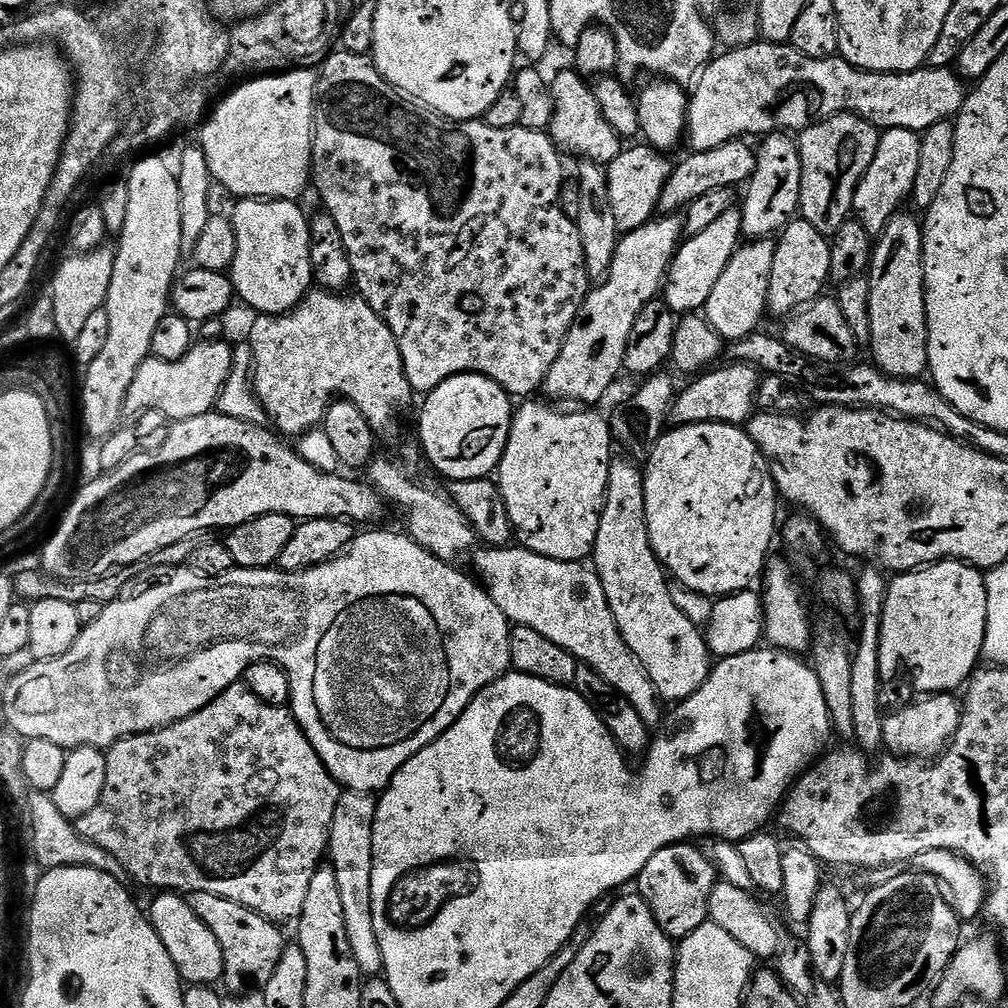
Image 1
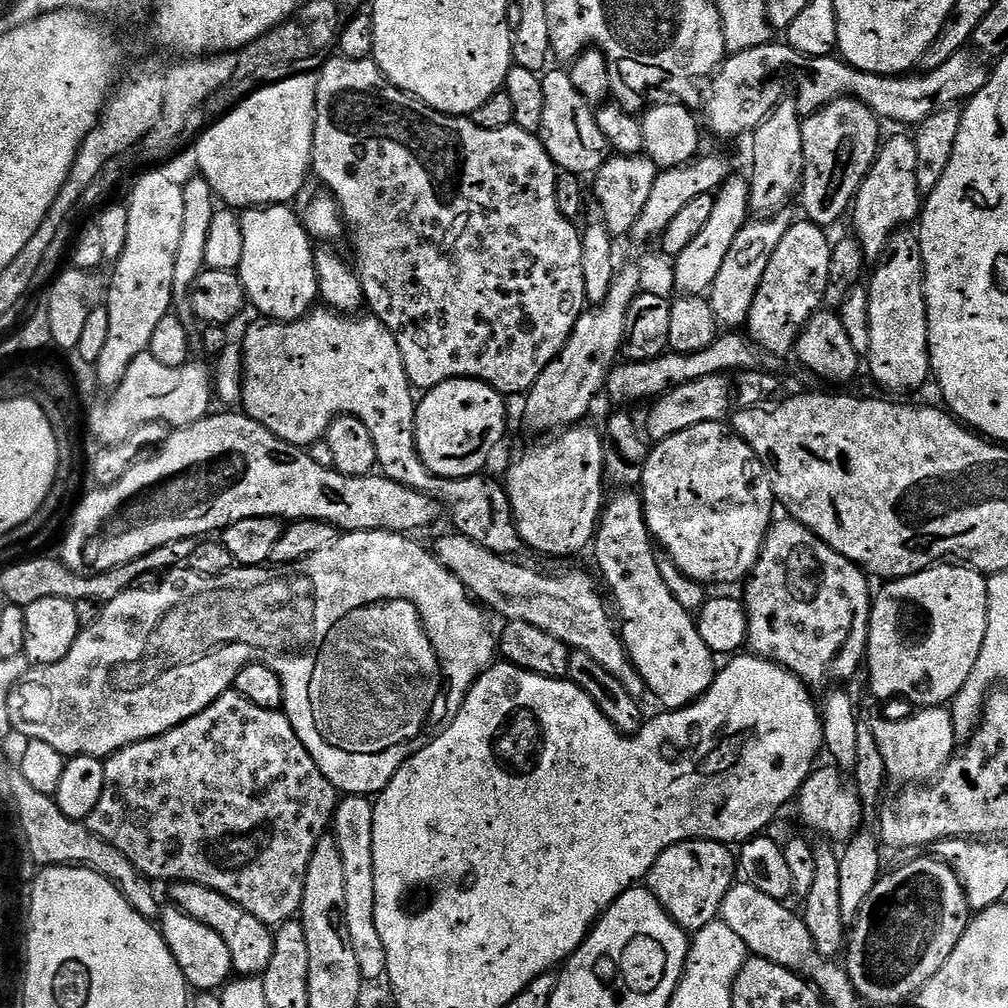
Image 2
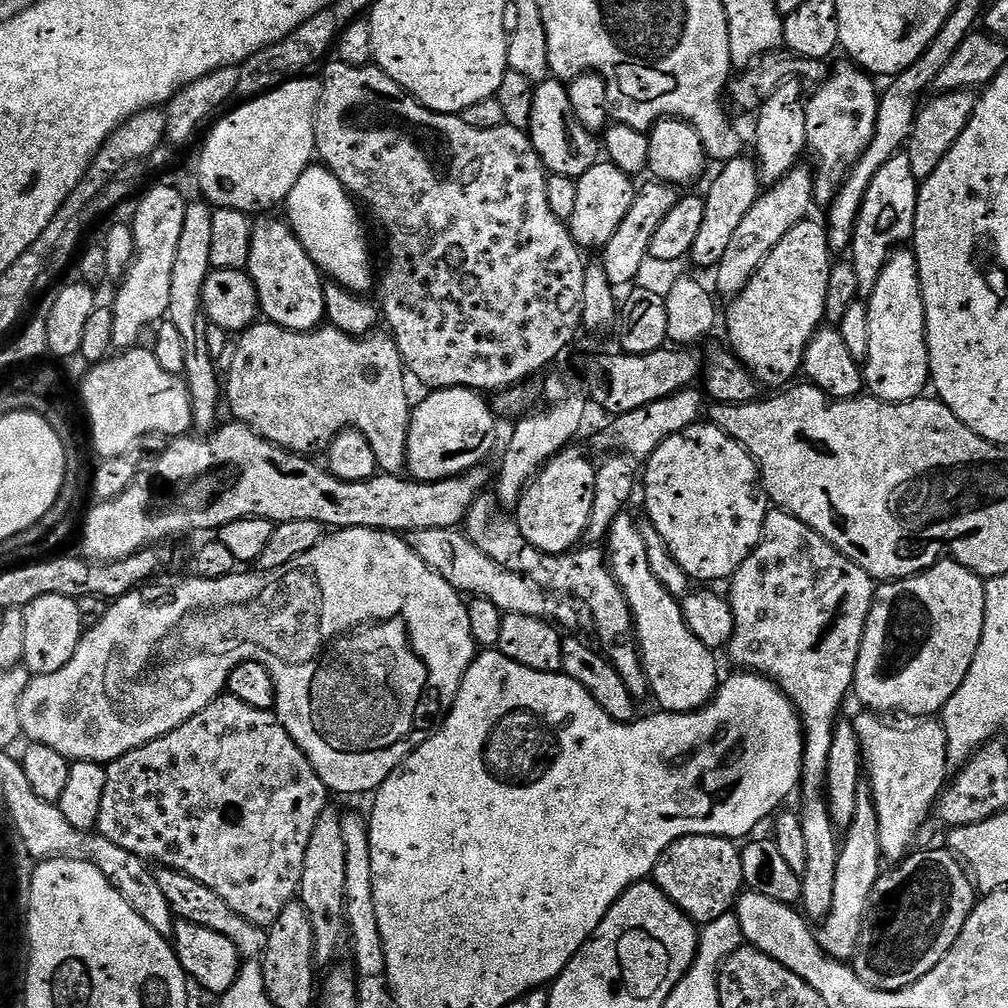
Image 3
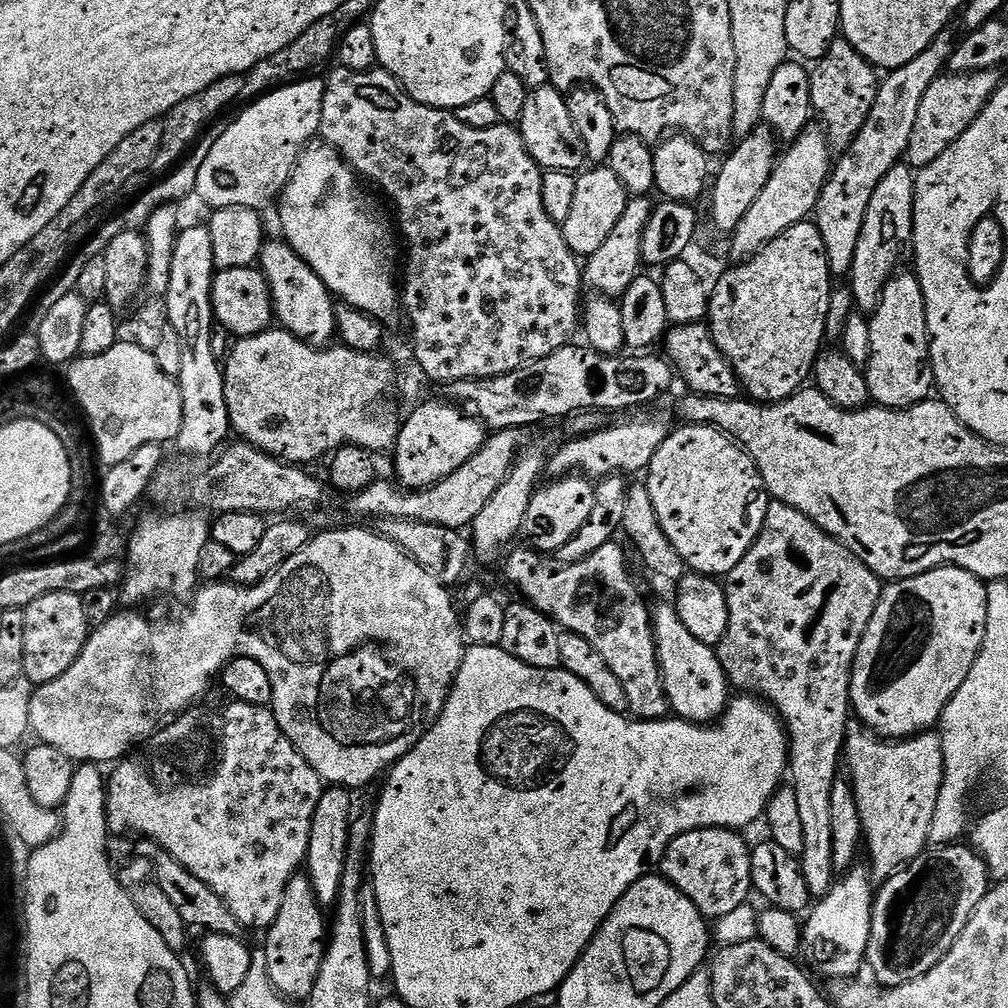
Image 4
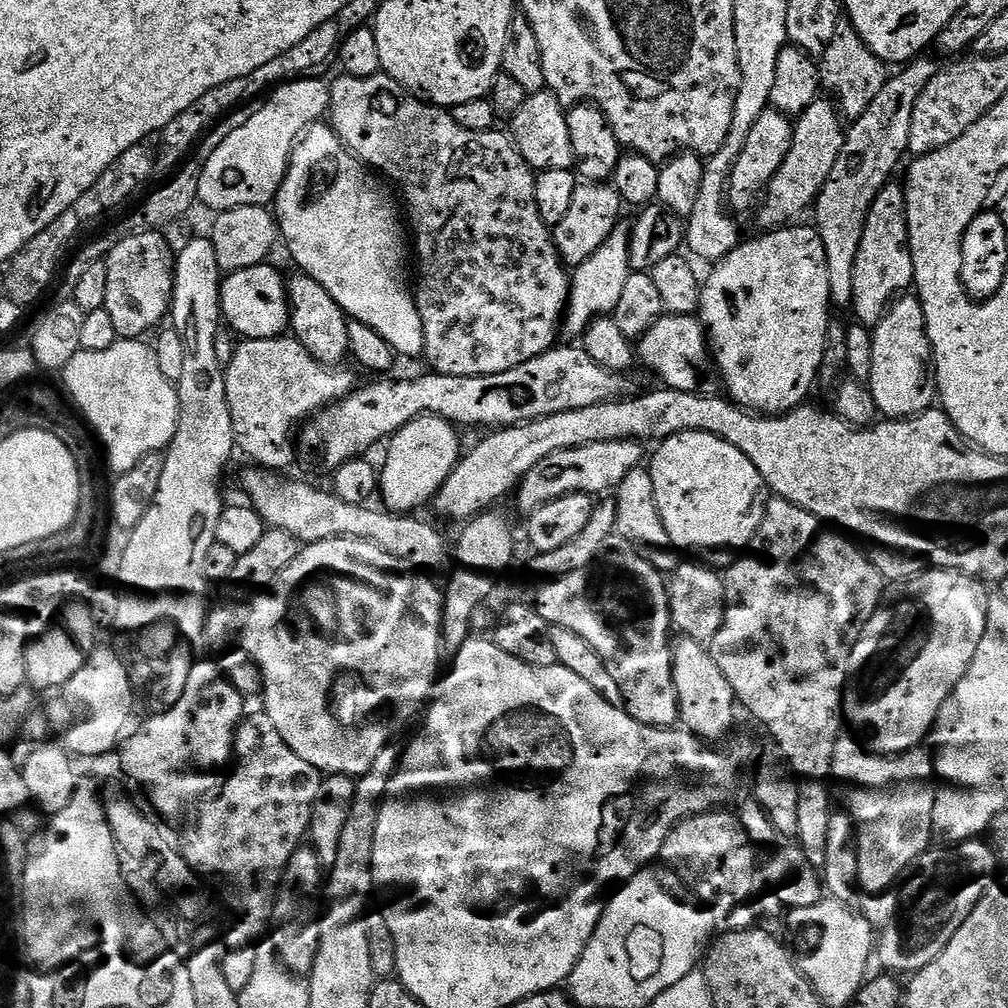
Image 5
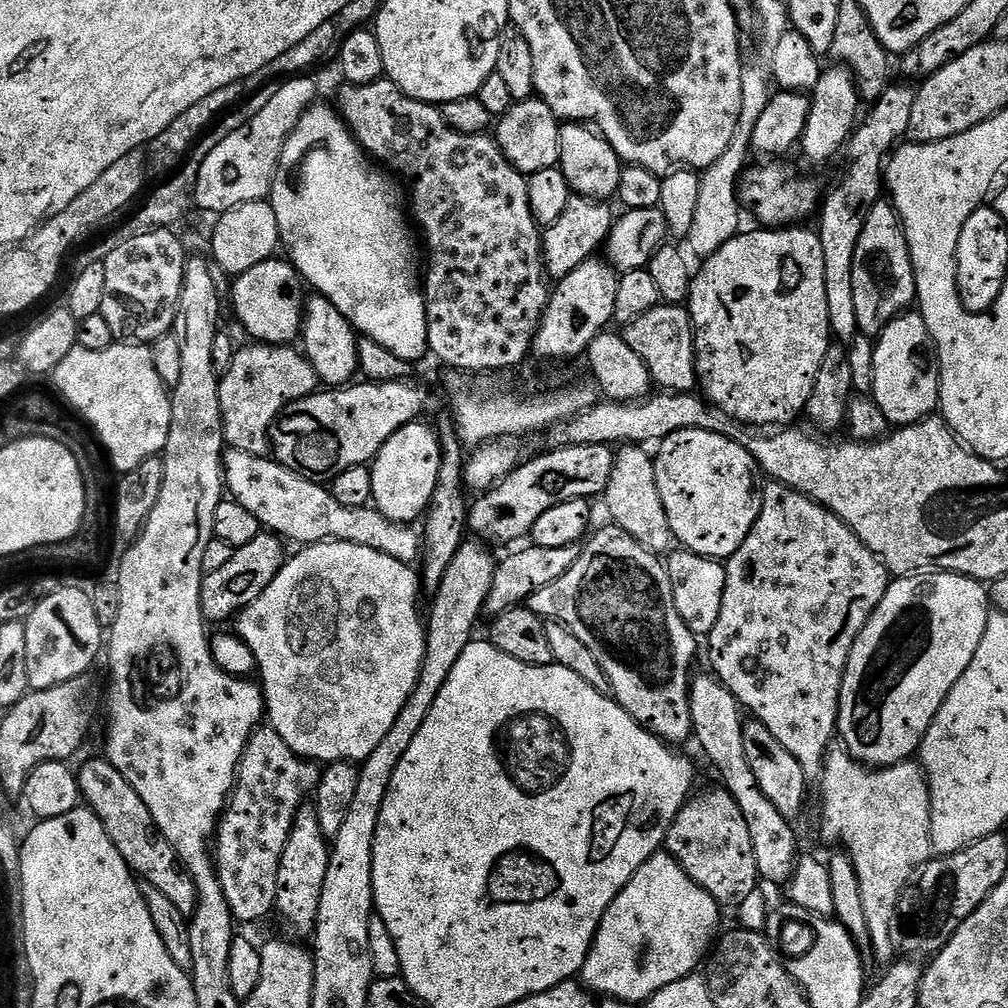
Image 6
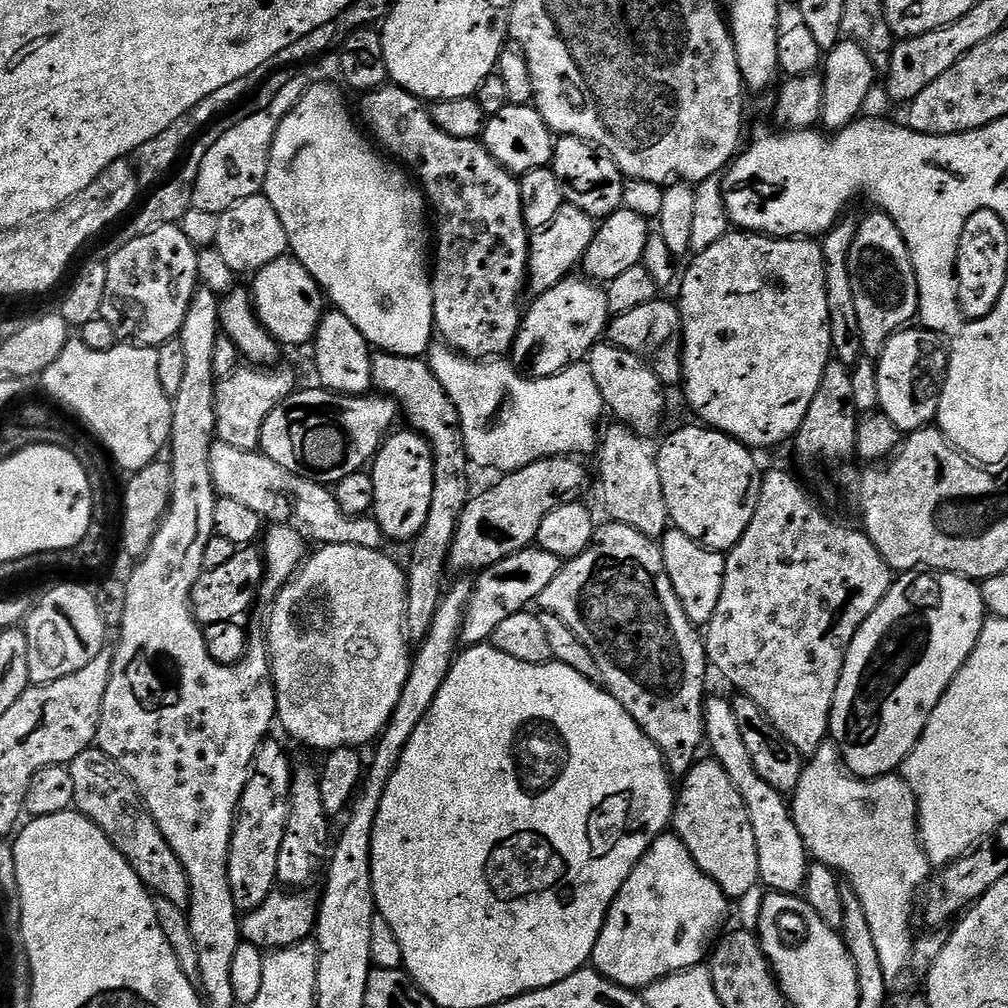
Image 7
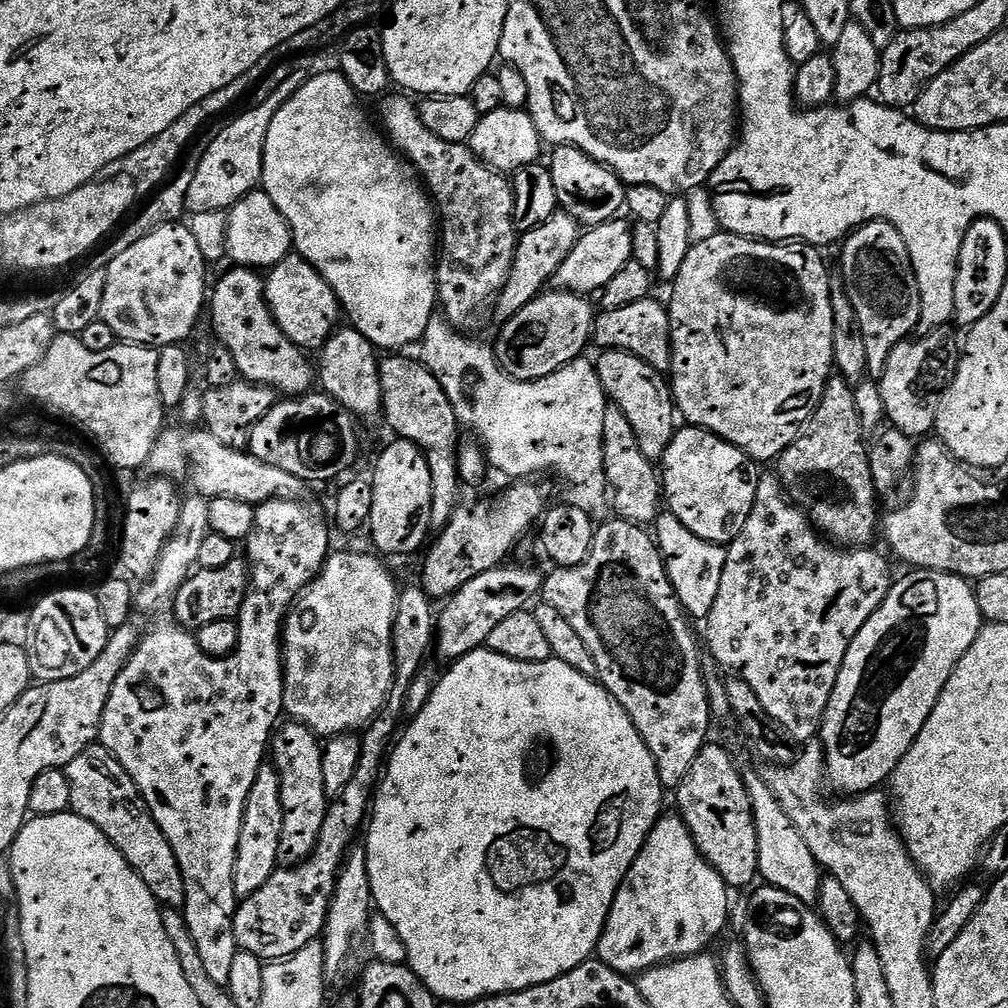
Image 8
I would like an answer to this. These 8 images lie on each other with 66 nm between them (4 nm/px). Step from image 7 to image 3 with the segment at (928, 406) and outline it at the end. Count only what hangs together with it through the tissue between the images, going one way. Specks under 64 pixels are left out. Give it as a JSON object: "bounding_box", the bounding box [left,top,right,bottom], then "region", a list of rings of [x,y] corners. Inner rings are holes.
{"bounding_box":[862,246,930,404],"region":[[[901,246],[893,252],[891,260],[878,278],[878,286],[874,286],[866,303],[870,318],[870,354],[867,360],[863,361],[862,371],[867,391],[885,404],[901,404],[921,399],[925,395],[924,387],[927,389],[930,384],[928,339],[926,338],[926,310],[922,302],[916,254],[911,247]]]}

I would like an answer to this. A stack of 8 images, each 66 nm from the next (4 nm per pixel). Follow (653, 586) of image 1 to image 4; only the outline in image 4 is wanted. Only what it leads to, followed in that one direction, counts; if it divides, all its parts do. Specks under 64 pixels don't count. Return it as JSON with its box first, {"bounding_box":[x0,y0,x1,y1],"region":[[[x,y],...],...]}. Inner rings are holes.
{"bounding_box":[652,603,730,725],"region":[[[675,603],[655,605],[652,612],[652,633],[656,635],[656,658],[660,661],[660,677],[664,683],[664,693],[668,699],[668,707],[681,720],[689,720],[691,724],[711,725],[720,719],[724,709],[730,703],[730,685],[728,675],[724,672],[722,662],[716,656],[716,648],[711,644],[698,642],[686,626],[682,626],[682,618],[678,618]]]}

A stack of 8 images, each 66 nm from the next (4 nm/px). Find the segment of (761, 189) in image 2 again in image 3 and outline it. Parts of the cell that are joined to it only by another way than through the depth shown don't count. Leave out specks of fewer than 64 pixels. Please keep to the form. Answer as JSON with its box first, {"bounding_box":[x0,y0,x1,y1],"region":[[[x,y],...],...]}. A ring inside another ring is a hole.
{"bounding_box":[754,78,808,185],"region":[[[789,78],[780,83],[760,105],[756,116],[756,153],[754,159],[760,170],[761,185],[776,184],[792,168],[801,163],[800,155],[805,155],[808,147],[806,138],[806,91],[795,78]]]}

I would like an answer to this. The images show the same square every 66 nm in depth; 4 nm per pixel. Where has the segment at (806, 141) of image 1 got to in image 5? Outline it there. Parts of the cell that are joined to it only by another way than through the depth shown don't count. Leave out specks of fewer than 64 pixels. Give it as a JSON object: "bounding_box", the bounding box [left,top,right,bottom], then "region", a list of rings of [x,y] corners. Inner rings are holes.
{"bounding_box":[818,22,890,122],"region":[[[841,22],[838,30],[834,30],[830,46],[818,58],[818,67],[823,91],[831,97],[841,117],[848,122],[866,114],[866,106],[878,98],[878,93],[882,86],[886,86],[890,75],[889,65],[868,49],[854,26],[847,22]]]}

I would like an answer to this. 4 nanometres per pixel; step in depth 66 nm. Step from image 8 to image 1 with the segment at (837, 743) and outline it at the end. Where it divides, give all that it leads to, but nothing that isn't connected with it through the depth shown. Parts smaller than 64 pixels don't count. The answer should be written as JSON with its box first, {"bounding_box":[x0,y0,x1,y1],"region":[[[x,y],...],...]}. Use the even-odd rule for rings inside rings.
{"bounding_box":[878,560,986,694],"region":[[[942,560],[939,564],[929,564],[917,571],[896,574],[891,577],[888,584],[888,593],[884,599],[884,609],[880,619],[880,645],[878,646],[878,666],[880,667],[881,681],[888,682],[895,678],[899,672],[912,672],[912,684],[920,694],[935,694],[937,692],[955,693],[955,688],[963,689],[967,685],[971,675],[976,671],[982,660],[984,651],[984,639],[986,638],[986,586],[984,585],[984,572],[979,568],[973,568],[971,564],[965,564],[958,560]]]}

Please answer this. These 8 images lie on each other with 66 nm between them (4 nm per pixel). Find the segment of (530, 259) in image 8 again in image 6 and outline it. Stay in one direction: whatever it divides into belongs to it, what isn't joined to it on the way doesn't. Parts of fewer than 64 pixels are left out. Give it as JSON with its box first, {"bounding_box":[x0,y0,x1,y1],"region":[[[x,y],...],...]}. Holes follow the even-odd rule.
{"bounding_box":[542,194,614,281],"region":[[[572,194],[566,202],[565,212],[552,225],[545,227],[542,232],[544,245],[544,263],[546,272],[553,281],[566,278],[582,262],[593,259],[596,252],[608,243],[608,236],[612,232],[614,212],[608,209],[609,205],[602,200],[591,200],[585,196]]]}

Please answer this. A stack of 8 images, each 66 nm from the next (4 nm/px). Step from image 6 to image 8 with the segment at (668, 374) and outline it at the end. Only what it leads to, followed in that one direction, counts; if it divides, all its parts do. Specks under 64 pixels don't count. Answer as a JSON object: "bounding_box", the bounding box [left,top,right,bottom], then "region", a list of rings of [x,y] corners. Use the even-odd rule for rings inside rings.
{"bounding_box":[592,298,672,374],"region":[[[649,298],[642,302],[630,302],[630,306],[610,308],[597,315],[595,324],[592,325],[592,340],[597,344],[597,349],[607,350],[617,348],[623,352],[634,354],[642,358],[654,370],[665,374],[672,371],[672,331],[668,309],[656,298]]]}

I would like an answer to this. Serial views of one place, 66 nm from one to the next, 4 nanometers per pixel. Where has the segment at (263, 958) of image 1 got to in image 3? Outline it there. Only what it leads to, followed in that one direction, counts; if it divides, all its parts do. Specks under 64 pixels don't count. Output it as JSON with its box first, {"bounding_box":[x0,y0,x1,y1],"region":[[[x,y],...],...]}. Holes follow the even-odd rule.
{"bounding_box":[156,868,268,957],"region":[[[160,868],[156,872],[156,881],[158,886],[162,886],[162,894],[166,894],[166,902],[170,902],[173,914],[180,920],[189,920],[198,926],[206,926],[222,934],[222,938],[230,938],[230,942],[234,942],[241,957],[263,957],[268,941],[267,931],[254,922],[246,922],[242,914],[230,910],[230,906],[226,906],[226,902],[222,902],[222,898],[218,898],[218,894],[210,890],[210,886],[202,886],[202,882],[194,882],[188,876],[181,876],[170,868]]]}

